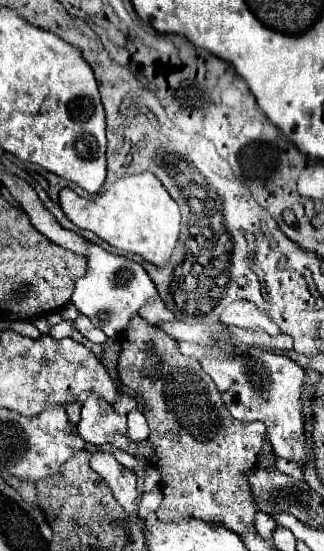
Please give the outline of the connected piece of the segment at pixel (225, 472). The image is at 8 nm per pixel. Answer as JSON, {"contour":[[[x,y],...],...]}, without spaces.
{"contour":[[[134,314],[130,326],[120,336],[120,358],[118,358],[118,376],[124,386],[132,388],[144,400],[144,416],[150,424],[148,442],[152,444],[152,466],[156,466],[162,474],[160,490],[164,500],[158,508],[158,518],[162,522],[176,522],[188,516],[216,522],[226,526],[236,534],[244,534],[256,514],[256,506],[250,496],[248,472],[256,464],[256,456],[264,444],[266,426],[262,422],[242,424],[232,418],[226,410],[222,396],[212,382],[212,378],[202,370],[200,362],[188,356],[182,356],[174,338],[170,338],[158,326],[148,324],[144,318]]]}

